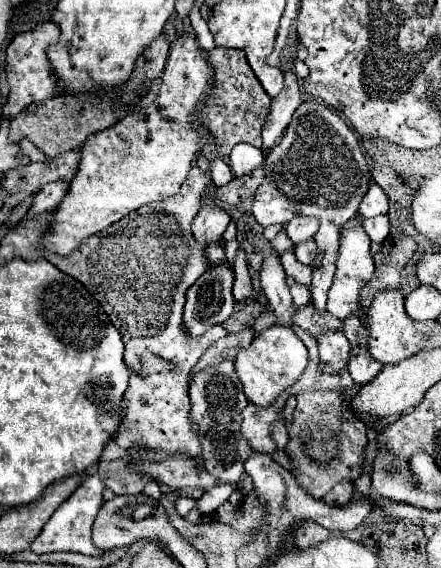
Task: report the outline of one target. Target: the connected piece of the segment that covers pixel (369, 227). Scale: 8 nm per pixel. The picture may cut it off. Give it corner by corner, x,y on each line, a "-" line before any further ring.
387,214
363,220
363,230
371,236
373,242
381,244
383,238
387,238
387,234
389,234
389,218
387,218

